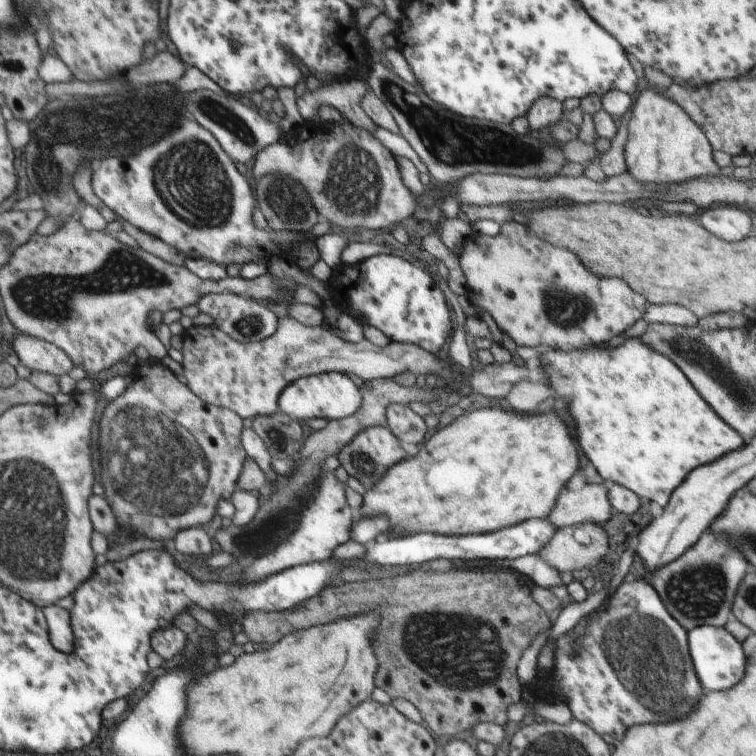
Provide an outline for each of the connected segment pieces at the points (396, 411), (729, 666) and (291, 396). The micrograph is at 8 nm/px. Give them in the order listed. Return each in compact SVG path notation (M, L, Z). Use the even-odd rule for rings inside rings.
M388 405L385 410L387 427L391 429L402 442L424 444L426 431L429 429L420 415L414 413L408 405Z
M702 625L689 631L688 639L694 668L698 668L698 676L702 676L702 684L706 684L706 692L708 690L728 690L742 680L744 670L746 670L744 644L724 627Z
M330 371L320 375L302 377L286 387L280 396L278 406L280 412L296 420L324 418L324 420L340 420L353 415L361 407L363 400L361 390L348 378L348 374Z

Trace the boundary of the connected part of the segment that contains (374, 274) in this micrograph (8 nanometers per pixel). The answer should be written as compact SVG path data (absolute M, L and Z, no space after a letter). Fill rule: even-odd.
M377 254L364 264L340 262L340 266L333 271L335 279L330 280L327 286L341 312L378 328L390 342L412 343L434 354L446 344L452 332L448 302L428 272L420 266L396 254ZM362 266L370 266L368 280L362 276Z

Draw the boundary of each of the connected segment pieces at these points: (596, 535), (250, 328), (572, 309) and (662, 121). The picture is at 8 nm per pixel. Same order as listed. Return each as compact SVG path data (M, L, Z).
M580 523L579 525L562 527L556 530L551 540L547 540L536 553L544 563L555 568L559 573L574 572L582 568L595 569L596 565L608 552L608 536L601 525Z
M232 293L209 294L197 300L196 308L214 319L213 326L222 329L228 336L242 343L260 342L277 331L279 314L251 298L242 298Z
M501 222L501 232L496 236L484 236L475 232L468 236L456 254L460 268L466 277L465 295L477 308L478 315L484 310L493 318L497 326L518 346L531 346L538 349L581 349L600 347L608 338L624 334L636 320L643 318L648 302L642 294L636 294L620 278L594 276L586 266L564 248L546 244L540 238L530 238L518 232L518 222Z
M643 88L630 111L625 161L627 172L633 177L642 182L677 186L688 179L721 175L709 137L679 104L664 96L660 89Z

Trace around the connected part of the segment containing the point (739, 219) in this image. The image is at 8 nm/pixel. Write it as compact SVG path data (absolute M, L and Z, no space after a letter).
M732 205L712 206L701 210L696 217L714 232L714 236L722 236L722 240L740 242L753 234L750 216Z

